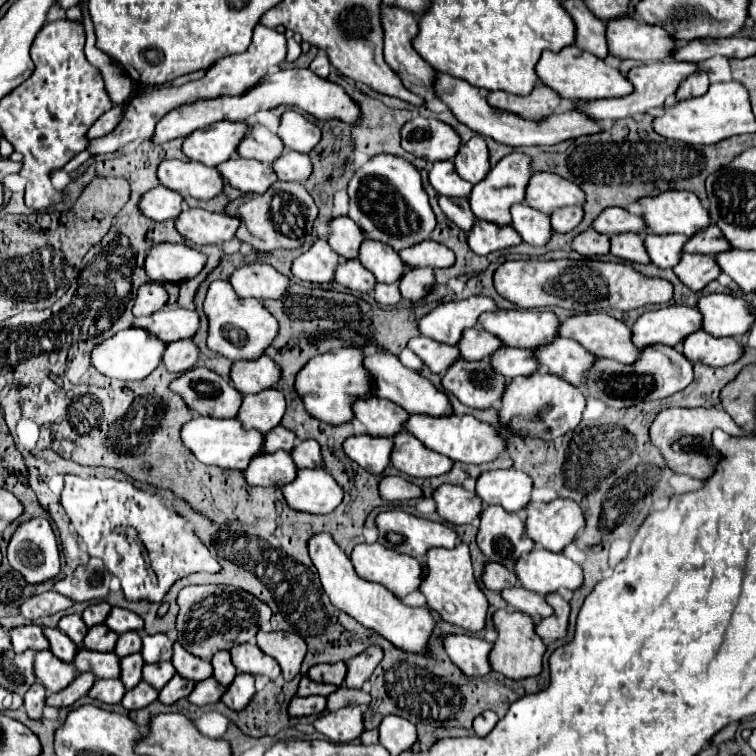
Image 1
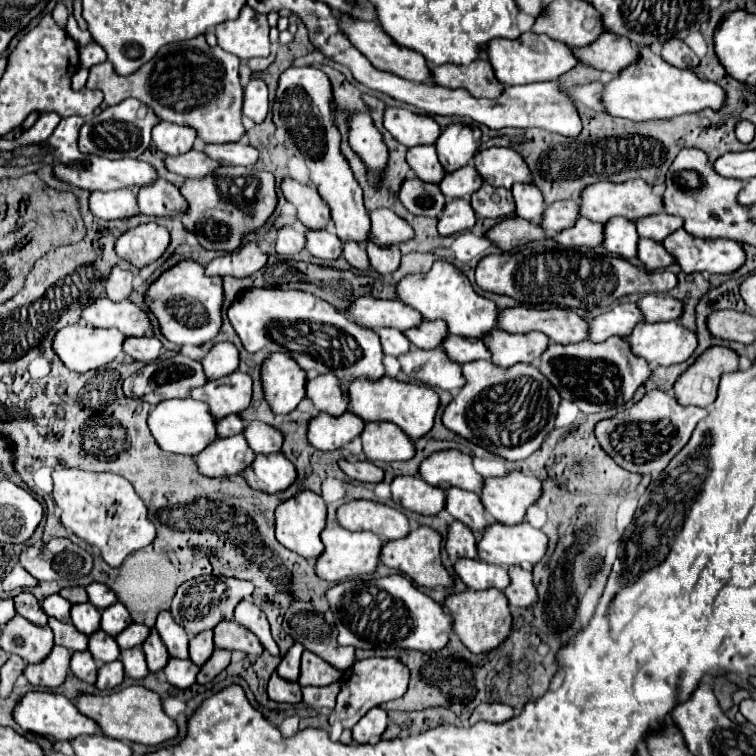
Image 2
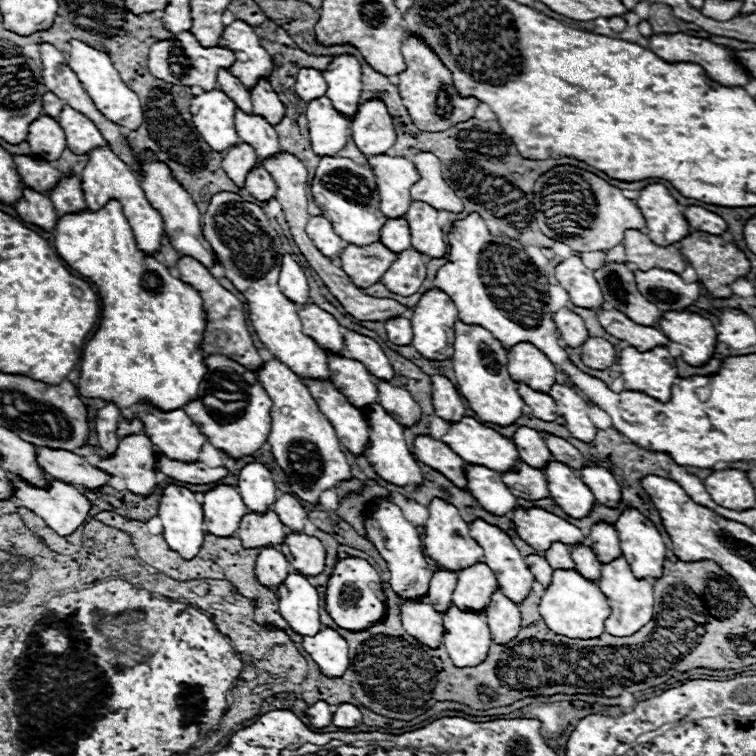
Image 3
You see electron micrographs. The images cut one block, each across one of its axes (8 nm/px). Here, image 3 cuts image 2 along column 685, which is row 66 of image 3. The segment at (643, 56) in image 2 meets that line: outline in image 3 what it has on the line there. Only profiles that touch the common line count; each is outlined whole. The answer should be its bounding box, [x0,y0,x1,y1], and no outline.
[68,40,142,130]

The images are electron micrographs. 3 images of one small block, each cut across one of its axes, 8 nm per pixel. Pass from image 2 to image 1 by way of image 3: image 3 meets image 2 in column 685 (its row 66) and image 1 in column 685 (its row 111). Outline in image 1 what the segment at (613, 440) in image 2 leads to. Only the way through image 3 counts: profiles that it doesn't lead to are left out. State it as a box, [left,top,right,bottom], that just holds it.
[650,408,744,480]

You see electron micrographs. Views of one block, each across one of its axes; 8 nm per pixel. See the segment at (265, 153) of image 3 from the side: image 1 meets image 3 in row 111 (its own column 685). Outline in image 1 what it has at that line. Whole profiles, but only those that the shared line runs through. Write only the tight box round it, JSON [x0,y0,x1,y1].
[644,234,688,268]

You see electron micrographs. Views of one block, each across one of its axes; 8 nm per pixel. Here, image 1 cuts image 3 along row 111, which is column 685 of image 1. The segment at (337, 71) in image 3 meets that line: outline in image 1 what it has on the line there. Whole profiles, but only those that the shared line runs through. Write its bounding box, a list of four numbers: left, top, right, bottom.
[682,330,742,366]

